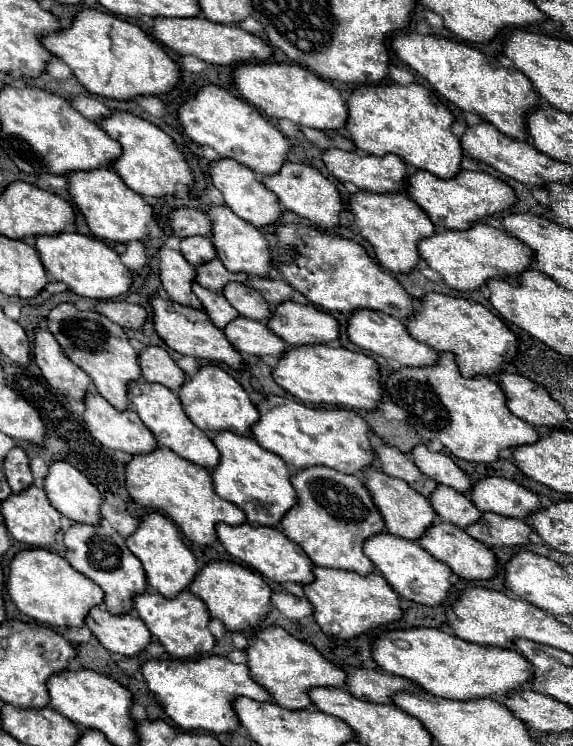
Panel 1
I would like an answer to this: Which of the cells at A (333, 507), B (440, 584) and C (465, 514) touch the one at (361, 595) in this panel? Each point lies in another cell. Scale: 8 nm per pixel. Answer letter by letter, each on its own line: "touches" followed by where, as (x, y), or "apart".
A: touches (344, 569)
B: touches (388, 583)
C: apart

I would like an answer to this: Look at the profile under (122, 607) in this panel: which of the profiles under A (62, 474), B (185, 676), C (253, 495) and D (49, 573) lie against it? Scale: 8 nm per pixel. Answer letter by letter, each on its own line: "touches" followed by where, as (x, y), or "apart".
A: touches (87, 523)
B: apart
C: apart
D: touches (86, 576)

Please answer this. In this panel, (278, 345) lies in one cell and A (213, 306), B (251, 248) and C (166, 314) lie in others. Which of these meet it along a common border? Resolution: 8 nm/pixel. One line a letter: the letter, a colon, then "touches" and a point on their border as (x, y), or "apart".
A: touches (230, 321)
B: apart
C: touches (229, 342)

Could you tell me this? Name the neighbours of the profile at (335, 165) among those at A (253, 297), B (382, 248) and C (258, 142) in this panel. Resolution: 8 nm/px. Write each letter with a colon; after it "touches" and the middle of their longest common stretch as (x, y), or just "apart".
A: apart
B: touches (381, 192)
C: apart

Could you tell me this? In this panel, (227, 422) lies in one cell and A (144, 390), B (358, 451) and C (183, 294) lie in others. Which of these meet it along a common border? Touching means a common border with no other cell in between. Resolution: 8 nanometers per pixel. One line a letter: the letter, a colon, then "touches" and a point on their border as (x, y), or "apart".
A: touches (189, 417)
B: touches (257, 420)
C: apart

